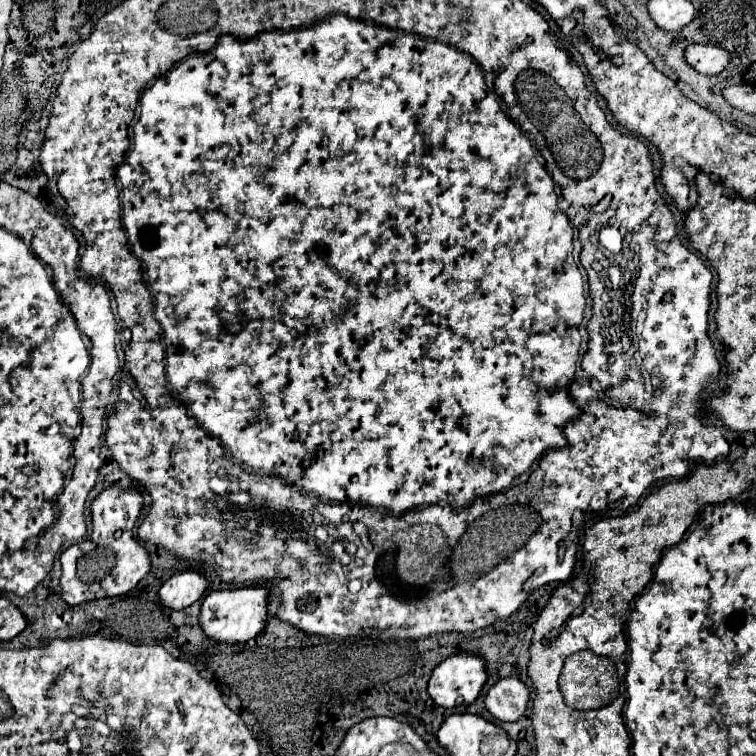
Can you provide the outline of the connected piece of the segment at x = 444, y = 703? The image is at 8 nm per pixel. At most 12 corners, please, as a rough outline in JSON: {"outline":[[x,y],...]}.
{"outline":[[455,653],[429,679],[441,707],[471,705],[487,681],[481,655]]}

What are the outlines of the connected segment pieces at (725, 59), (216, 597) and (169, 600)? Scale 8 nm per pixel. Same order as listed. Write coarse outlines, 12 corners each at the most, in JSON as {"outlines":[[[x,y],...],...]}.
{"outlines":[[[689,45],[687,63],[703,75],[729,65],[729,51],[715,45]],[[265,587],[211,591],[201,629],[243,643],[267,627]],[[183,571],[163,583],[165,607],[185,609],[201,599],[209,579]]]}

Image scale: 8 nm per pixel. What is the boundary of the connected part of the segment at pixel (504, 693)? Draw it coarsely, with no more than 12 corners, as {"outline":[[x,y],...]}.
{"outline":[[517,677],[497,681],[485,697],[499,721],[521,719],[529,689]]}

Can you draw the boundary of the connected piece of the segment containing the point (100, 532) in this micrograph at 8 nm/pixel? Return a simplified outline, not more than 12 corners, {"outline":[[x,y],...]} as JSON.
{"outline":[[137,487],[91,503],[87,539],[61,553],[69,605],[131,591],[149,571],[133,533]]}

